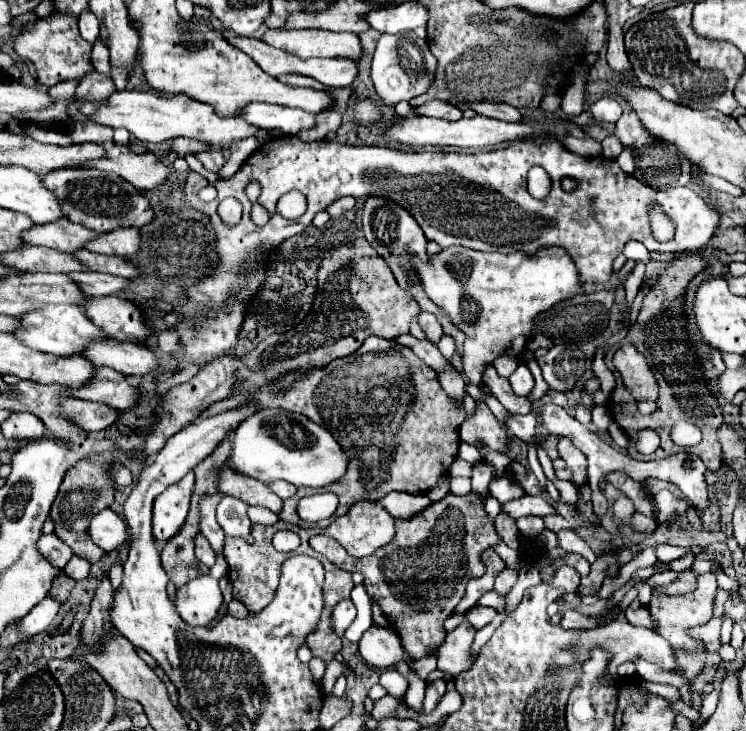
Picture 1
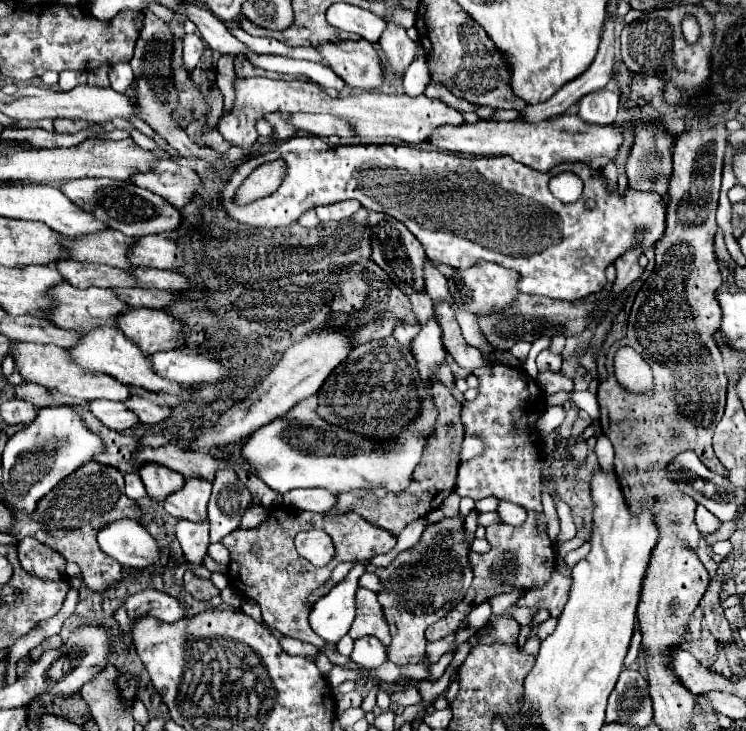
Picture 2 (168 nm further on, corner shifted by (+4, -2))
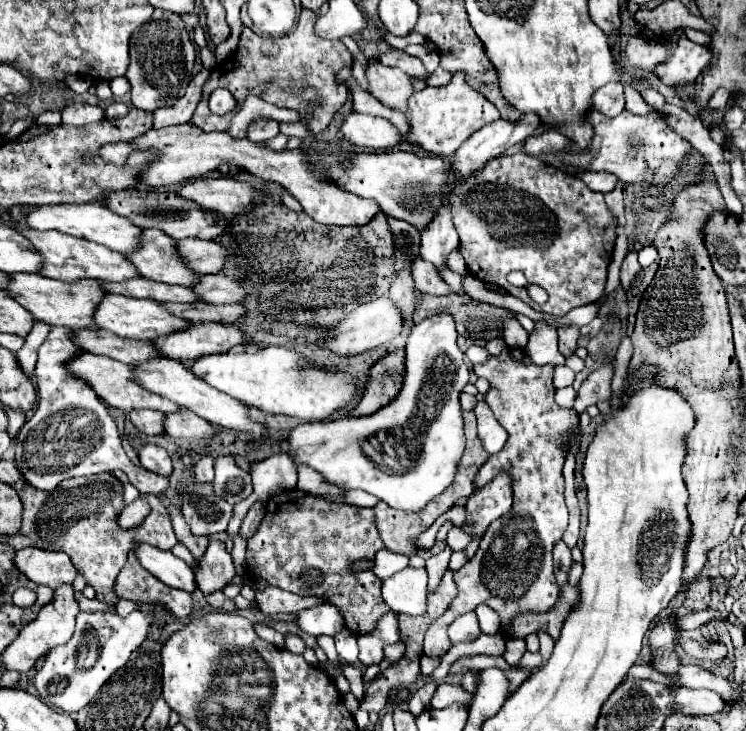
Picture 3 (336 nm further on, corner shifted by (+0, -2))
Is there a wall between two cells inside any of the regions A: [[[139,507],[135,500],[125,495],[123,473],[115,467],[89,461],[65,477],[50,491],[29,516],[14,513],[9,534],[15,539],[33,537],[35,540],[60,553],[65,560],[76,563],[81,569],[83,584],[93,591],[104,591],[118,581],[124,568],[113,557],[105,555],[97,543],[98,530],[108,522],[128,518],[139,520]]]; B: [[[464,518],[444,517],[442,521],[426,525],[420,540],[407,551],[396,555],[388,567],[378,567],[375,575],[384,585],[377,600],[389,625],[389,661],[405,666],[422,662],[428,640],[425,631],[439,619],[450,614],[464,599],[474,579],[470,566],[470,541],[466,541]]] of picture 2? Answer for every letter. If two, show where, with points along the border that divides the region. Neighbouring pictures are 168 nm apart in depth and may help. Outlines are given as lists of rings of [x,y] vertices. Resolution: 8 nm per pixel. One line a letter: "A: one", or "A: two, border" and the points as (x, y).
A: one
B: one

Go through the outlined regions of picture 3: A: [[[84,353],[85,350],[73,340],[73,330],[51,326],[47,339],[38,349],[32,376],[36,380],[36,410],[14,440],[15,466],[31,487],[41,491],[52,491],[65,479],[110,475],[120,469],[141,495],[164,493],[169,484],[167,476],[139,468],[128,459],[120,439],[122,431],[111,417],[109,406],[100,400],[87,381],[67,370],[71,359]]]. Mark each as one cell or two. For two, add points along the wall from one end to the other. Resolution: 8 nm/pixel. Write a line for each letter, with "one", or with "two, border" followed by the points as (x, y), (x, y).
A: one

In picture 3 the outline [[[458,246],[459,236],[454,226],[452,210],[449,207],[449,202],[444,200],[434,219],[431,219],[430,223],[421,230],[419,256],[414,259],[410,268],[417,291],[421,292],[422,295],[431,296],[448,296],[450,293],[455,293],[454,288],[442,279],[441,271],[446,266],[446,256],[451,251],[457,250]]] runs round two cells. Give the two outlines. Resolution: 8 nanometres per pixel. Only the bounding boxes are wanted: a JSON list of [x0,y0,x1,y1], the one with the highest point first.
[[419,200,459,271],[410,256,455,296]]

